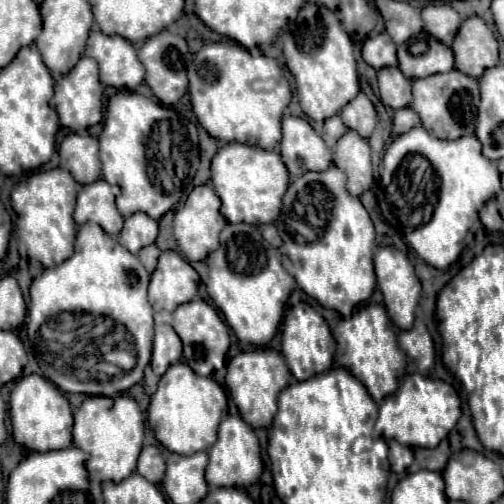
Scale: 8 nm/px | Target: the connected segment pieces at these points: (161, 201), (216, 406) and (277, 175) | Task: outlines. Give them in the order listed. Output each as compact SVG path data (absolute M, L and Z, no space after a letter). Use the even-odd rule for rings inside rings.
M118 91L108 99L104 129L100 133L102 177L110 185L120 187L122 193L118 195L116 205L124 217L130 217L136 211L144 211L152 219L160 219L174 207L174 203L178 203L188 193L188 183L192 183L192 177L198 169L198 143L196 149L184 145L184 127L180 125L178 115L170 115L172 112L171 108L156 99L144 97L134 91ZM160 121L166 121L166 131L178 131L170 137L166 135L168 141L164 141L164 145L158 141L158 137L152 137ZM176 147L176 157L174 153L164 153L168 149L174 151Z
M174 363L162 375L156 393L150 399L148 423L156 439L174 453L194 455L196 451L206 451L216 439L216 427L226 409L224 389L210 377L196 375L188 365Z
M226 143L218 149L218 153L212 159L212 185L218 197L222 199L222 215L228 219L228 223L250 223L250 225L262 225L272 223L282 207L282 195L288 187L288 171L282 163L280 155L276 151L258 149L244 143Z

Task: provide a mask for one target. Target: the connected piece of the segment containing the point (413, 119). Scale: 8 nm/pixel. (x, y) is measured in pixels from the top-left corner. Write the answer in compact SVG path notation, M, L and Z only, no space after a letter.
M410 107L398 109L398 111L394 113L394 133L402 135L402 133L410 131L412 127L420 127L420 119L418 119L416 111L412 111Z

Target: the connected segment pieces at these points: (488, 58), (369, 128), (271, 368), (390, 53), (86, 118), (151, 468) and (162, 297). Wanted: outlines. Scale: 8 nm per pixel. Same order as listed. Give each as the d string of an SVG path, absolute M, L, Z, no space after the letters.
M478 15L462 21L452 51L456 57L456 69L476 79L488 67L498 65L498 41L486 21Z
M358 93L342 111L340 117L348 129L358 131L364 139L368 139L376 127L376 109L372 101L364 95Z
M254 349L238 353L227 363L226 385L242 415L242 419L252 427L270 427L276 415L276 397L288 385L290 369L280 351L276 349Z
M386 33L368 37L362 45L362 59L368 65L372 65L376 71L382 67L394 67L396 65L396 45Z
M82 57L70 73L62 75L62 85L60 85L60 79L56 81L54 107L58 111L60 123L64 127L70 127L72 131L84 131L92 125L98 125L102 121L102 93L104 93L104 87L98 81L98 65L90 57Z
M144 447L138 459L138 473L148 479L150 483L160 483L162 481L162 471L166 469L164 463L164 453L158 447Z
M164 251L150 277L148 301L154 311L172 313L178 305L190 301L198 289L198 273L176 251Z

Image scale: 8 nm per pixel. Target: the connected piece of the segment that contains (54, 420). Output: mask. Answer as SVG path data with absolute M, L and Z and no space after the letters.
M26 375L16 381L10 393L10 419L14 441L32 451L54 451L72 445L72 407L64 393L40 375Z

